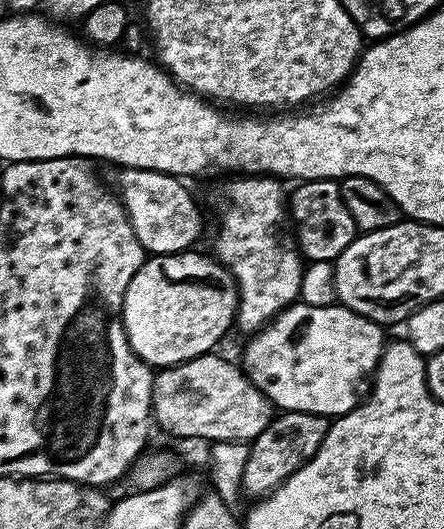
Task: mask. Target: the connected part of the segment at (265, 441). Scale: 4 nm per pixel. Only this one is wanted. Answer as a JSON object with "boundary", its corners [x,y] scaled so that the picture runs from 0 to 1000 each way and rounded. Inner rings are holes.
{"boundary":[[[644,777],[613,786],[606,807],[588,815],[572,834],[563,836],[559,873],[552,875],[545,902],[545,930],[565,938],[565,943],[590,943],[613,932],[651,898],[660,898],[723,845],[732,822],[741,815],[745,796],[712,781],[687,777]]]}

